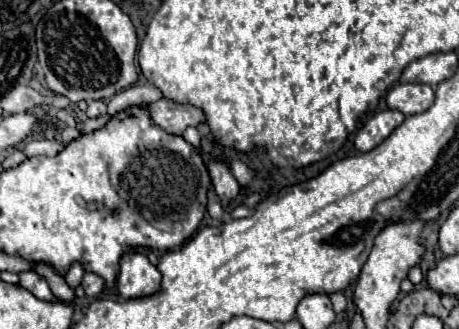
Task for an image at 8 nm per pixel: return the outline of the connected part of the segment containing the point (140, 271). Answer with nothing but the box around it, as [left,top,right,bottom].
[116,253,160,299]

